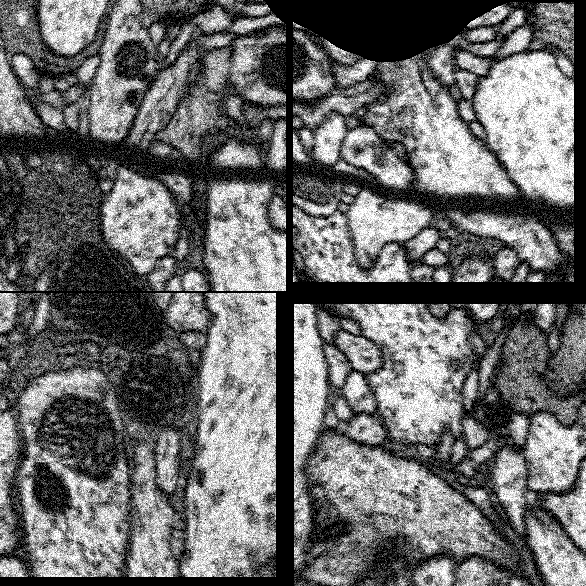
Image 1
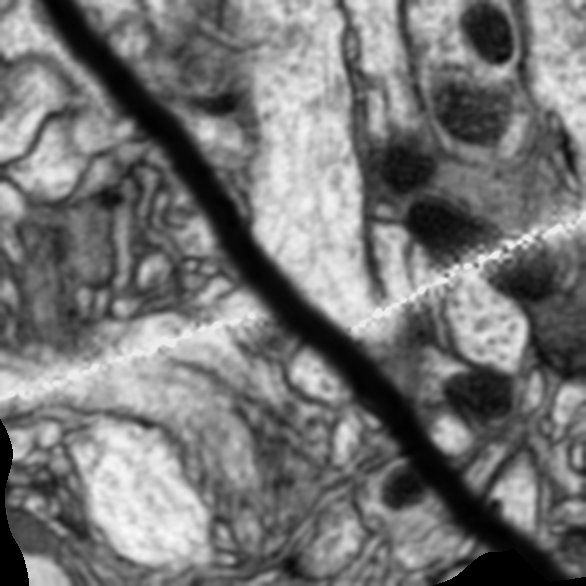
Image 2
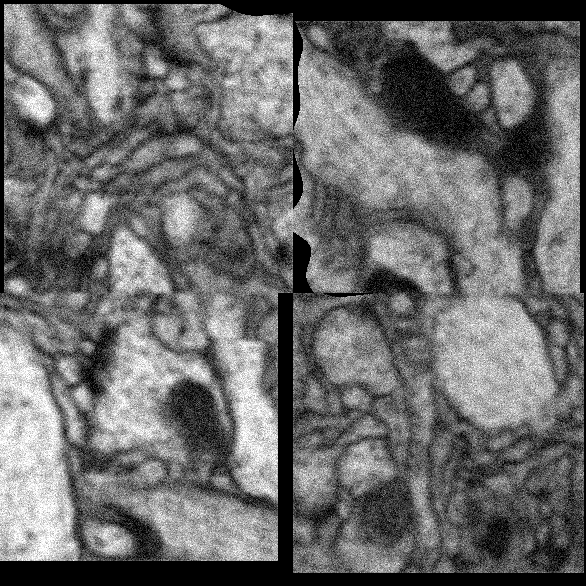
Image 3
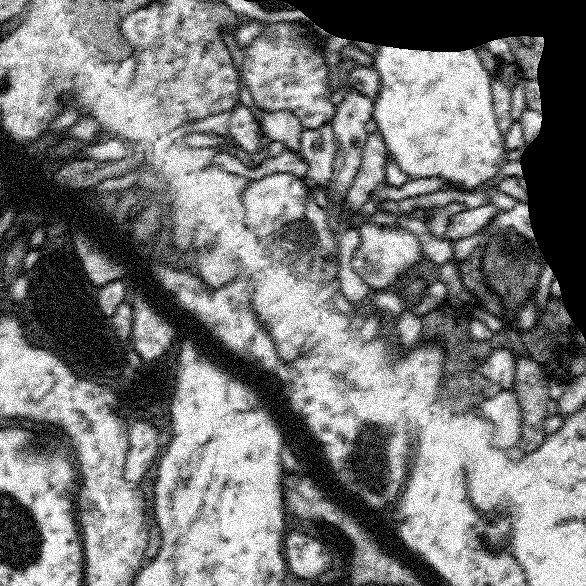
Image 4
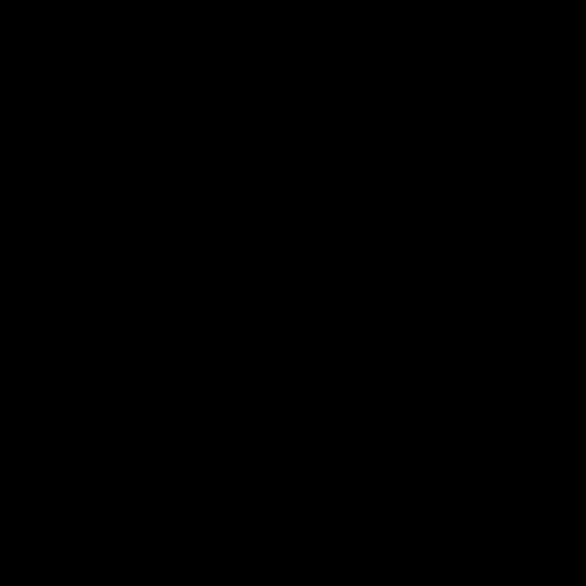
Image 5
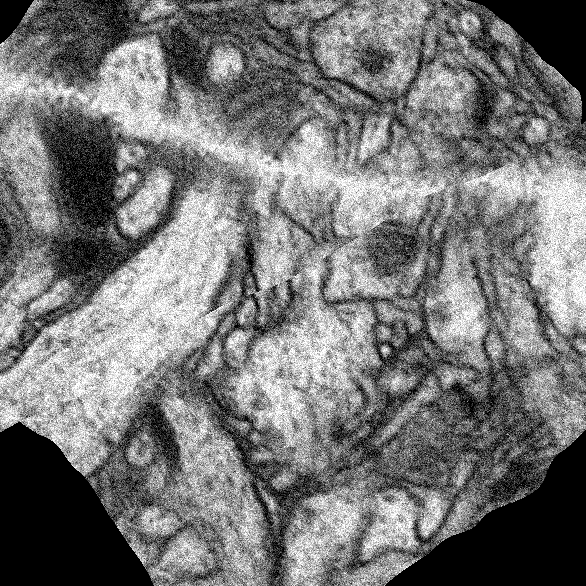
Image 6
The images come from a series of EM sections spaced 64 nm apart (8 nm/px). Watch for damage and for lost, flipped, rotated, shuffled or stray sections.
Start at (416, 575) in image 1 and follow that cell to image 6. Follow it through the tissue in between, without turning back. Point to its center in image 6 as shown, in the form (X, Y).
(153, 524)

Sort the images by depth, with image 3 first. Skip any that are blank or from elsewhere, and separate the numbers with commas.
3, 4, 6, 2, 1

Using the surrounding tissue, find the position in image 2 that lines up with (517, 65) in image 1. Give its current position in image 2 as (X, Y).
(161, 551)

